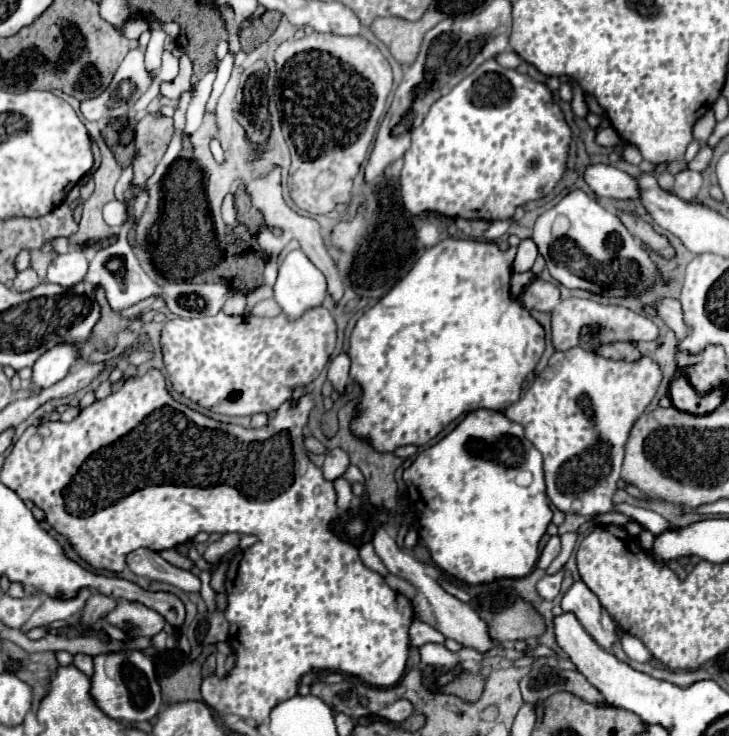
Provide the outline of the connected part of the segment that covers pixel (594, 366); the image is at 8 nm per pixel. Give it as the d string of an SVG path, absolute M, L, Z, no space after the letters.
M574 347L572 351L554 353L548 367L534 379L530 389L504 411L510 421L524 427L526 439L542 453L546 495L562 513L578 513L584 517L624 513L646 523L650 531L660 531L660 535L676 531L662 515L612 503L620 479L624 443L632 423L646 411L656 395L660 381L660 367L650 357L642 357L642 361L636 363L612 361Z

